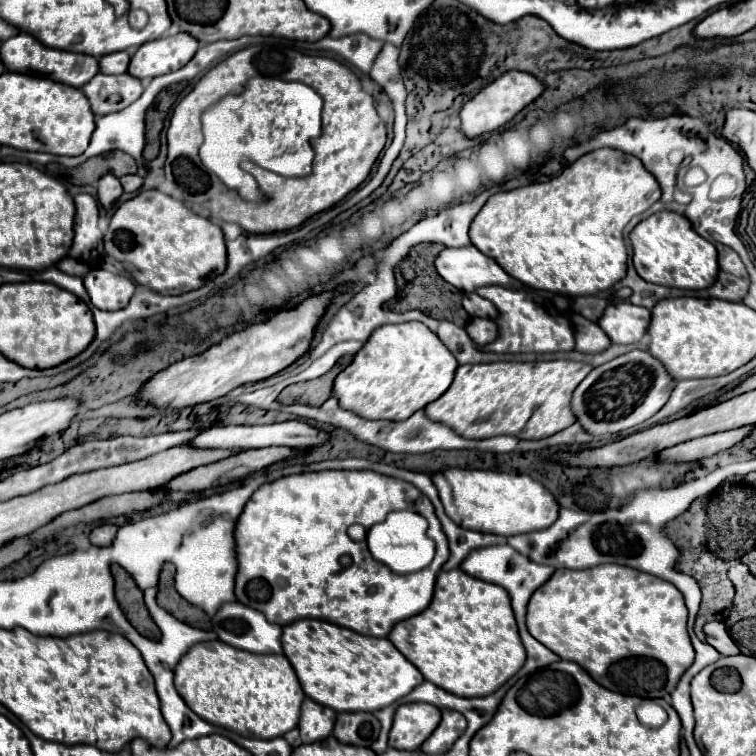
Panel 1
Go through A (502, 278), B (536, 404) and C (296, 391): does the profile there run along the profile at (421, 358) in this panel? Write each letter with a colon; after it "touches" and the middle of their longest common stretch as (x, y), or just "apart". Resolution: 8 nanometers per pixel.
A: apart
B: touches (445, 390)
C: touches (338, 374)

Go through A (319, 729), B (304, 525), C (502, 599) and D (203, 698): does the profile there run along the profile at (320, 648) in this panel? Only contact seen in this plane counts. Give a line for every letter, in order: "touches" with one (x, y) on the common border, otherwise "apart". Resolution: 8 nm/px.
A: touches (322, 703)
B: touches (335, 624)
C: touches (406, 658)
D: touches (296, 674)

